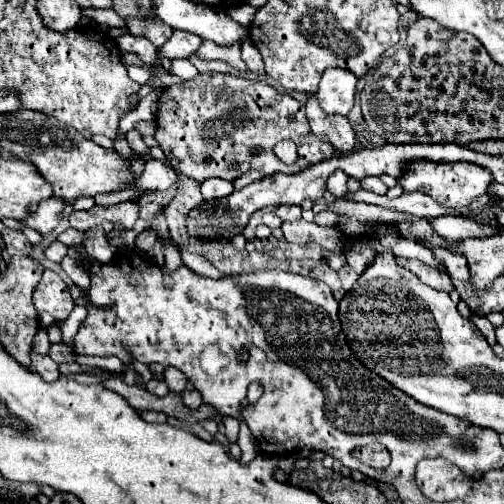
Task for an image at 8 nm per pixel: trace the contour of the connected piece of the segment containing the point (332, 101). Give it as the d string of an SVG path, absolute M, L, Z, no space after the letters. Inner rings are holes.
M325 70L319 82L319 90L315 92L319 106L327 114L349 114L355 100L355 84L357 78L351 76L349 70Z

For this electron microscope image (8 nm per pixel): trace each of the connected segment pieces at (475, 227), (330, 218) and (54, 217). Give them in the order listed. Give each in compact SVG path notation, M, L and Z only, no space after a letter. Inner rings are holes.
M443 216L437 220L429 220L437 234L447 240L459 240L459 238L489 238L501 232L501 226L491 228L491 224L463 218L463 216Z
M319 212L319 214L315 214L315 224L327 226L327 228L337 228L337 226L339 226L339 214Z
M51 196L43 200L35 210L35 214L31 214L31 218L27 218L25 222L29 228L37 230L39 234L49 234L59 224L63 208L65 208L65 200L59 196Z

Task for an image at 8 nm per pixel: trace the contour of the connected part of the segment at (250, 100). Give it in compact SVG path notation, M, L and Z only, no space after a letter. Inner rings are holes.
M199 72L193 80L169 86L159 96L159 108L155 114L155 140L159 148L163 150L167 162L171 168L179 174L185 174L187 178L193 178L197 182L205 182L207 178L225 178L235 180L241 174L249 170L259 170L265 176L273 174L293 174L299 172L315 162L327 160L333 156L331 146L325 142L319 142L315 134L311 134L309 122L305 118L305 108L295 98L281 94L277 88L273 88L267 82L253 82L245 80L241 76L231 76L223 72ZM281 140L291 140L297 144L297 162L295 164L283 164L275 154L273 146ZM261 146L261 152L251 154L251 148Z

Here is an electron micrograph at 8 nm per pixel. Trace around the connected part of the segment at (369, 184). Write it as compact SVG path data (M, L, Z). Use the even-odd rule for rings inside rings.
M363 178L361 188L369 190L369 192L375 192L375 194L385 194L387 192L387 186L379 178Z

